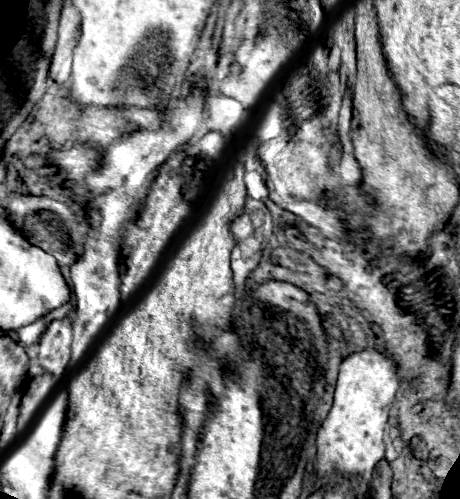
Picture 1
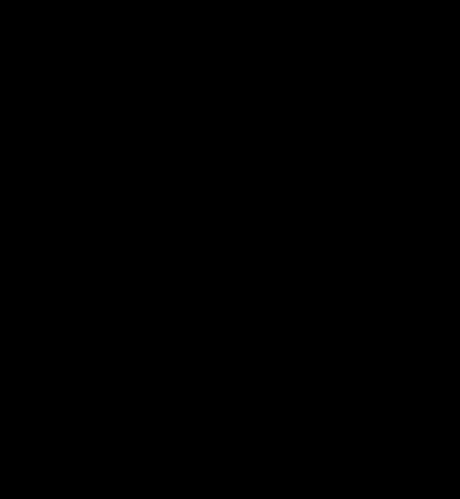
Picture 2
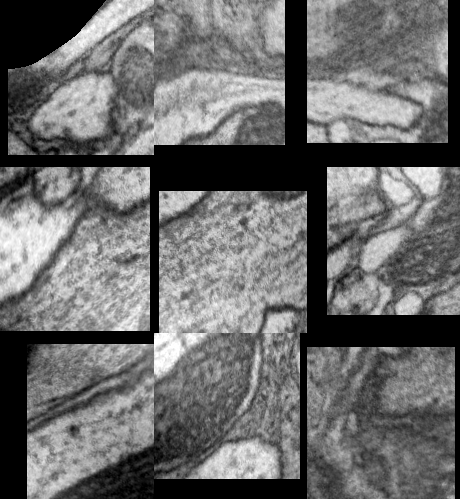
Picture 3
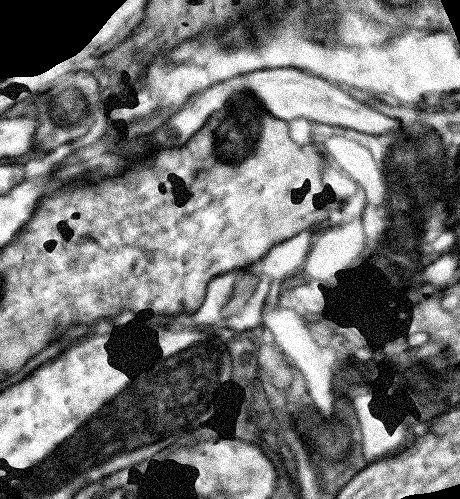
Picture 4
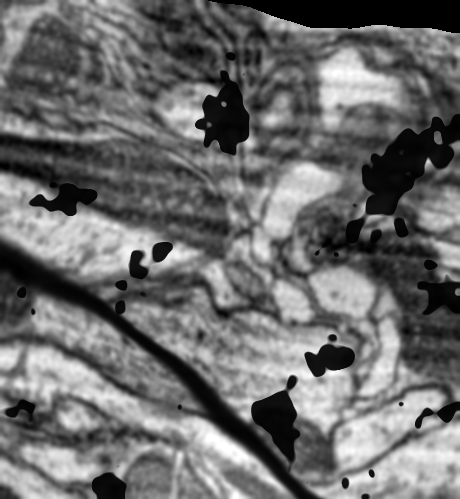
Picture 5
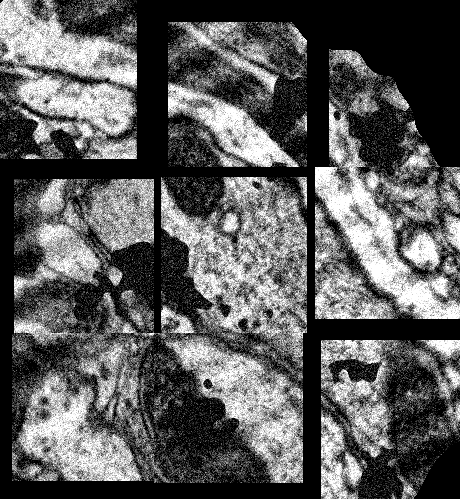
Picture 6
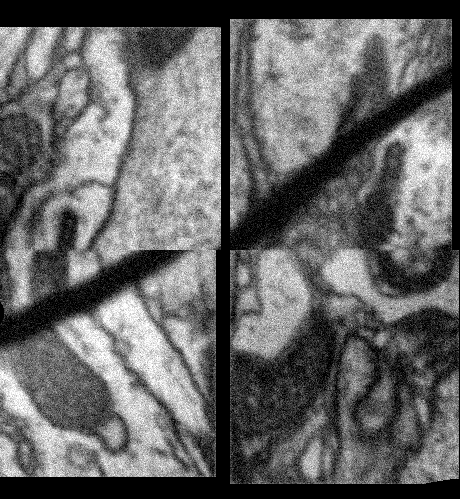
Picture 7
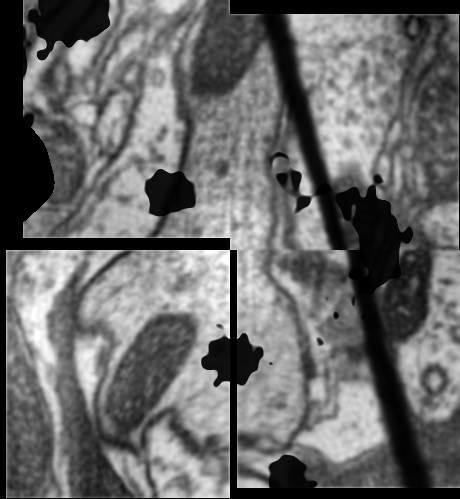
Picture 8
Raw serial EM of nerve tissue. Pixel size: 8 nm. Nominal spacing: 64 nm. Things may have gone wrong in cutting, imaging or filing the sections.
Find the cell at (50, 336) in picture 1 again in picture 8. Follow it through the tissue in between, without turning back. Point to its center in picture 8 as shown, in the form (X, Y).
(117, 114)

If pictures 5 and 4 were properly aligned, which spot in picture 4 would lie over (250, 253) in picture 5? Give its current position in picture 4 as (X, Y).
(254, 310)

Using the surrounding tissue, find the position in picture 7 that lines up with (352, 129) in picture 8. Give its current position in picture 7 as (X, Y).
(377, 56)

